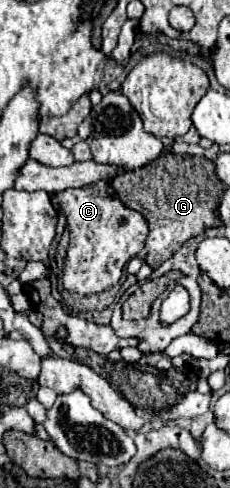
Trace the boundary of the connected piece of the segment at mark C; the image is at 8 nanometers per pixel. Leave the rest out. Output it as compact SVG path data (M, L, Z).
M95 183L93 187L61 191L57 195L51 195L51 201L67 215L71 233L63 267L65 291L79 295L97 295L117 285L125 265L145 247L149 229L141 213L121 207L121 203L109 195L109 183Z

